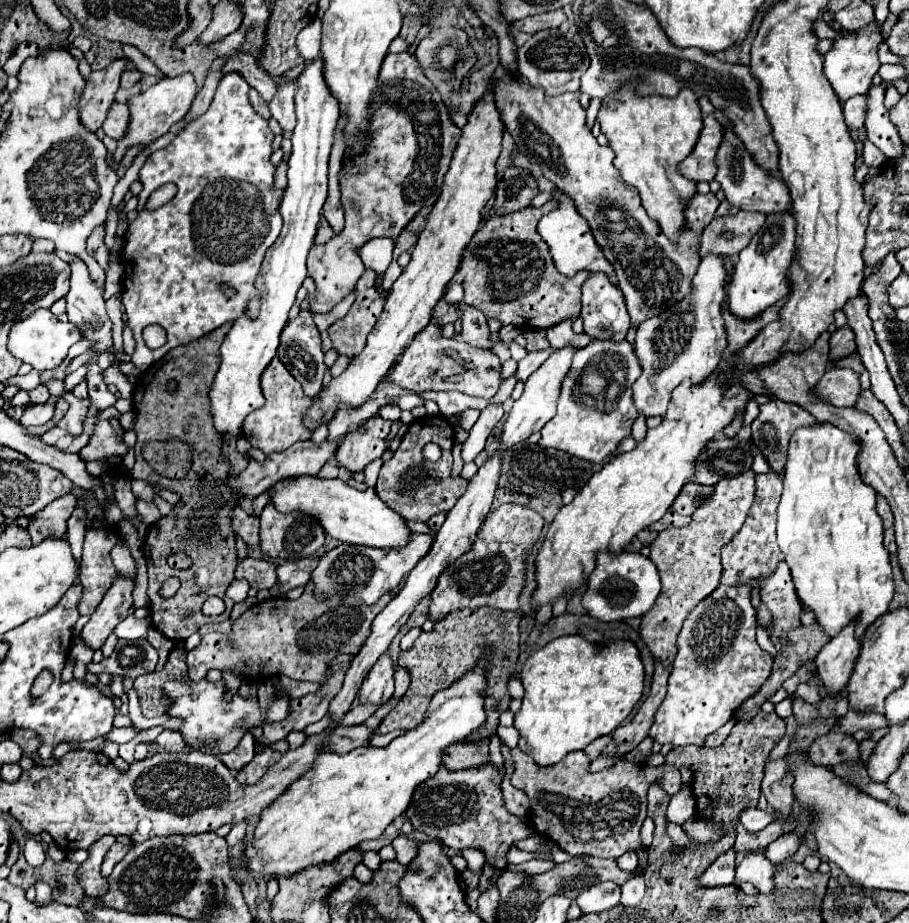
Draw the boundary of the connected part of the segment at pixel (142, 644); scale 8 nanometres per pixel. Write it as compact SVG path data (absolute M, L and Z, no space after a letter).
M119 640L115 652L101 660L99 664L87 664L87 670L93 674L119 674L123 678L137 678L141 674L151 674L157 664L157 650L147 640L127 642Z

